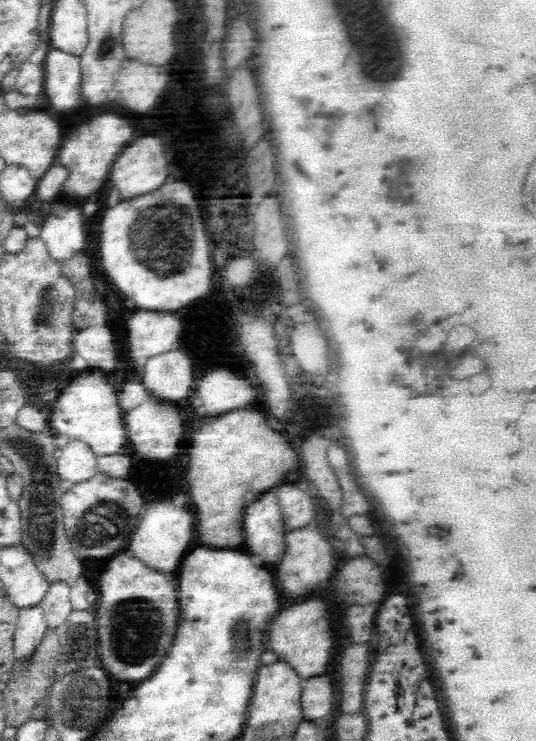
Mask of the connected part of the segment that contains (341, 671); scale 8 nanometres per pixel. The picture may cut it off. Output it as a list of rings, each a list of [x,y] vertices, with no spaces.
[[[350,644],[338,656],[338,666],[334,672],[334,686],[338,688],[336,706],[346,714],[362,710],[362,688],[370,666],[368,644]]]

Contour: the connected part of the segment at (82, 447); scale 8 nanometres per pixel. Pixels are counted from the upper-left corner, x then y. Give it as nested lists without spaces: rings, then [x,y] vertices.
[[[69,441],[57,453],[57,473],[62,480],[80,483],[99,473],[97,456],[83,442]]]

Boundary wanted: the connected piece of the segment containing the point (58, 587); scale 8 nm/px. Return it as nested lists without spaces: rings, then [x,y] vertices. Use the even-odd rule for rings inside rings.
[[[63,582],[50,584],[44,600],[39,604],[48,629],[55,629],[61,625],[72,612],[70,589]]]

